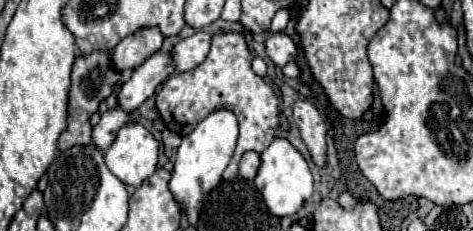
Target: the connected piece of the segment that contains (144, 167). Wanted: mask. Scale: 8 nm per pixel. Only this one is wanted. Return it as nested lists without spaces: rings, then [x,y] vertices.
[[[128,122],[120,128],[114,144],[106,150],[106,166],[124,184],[138,188],[158,164],[158,142],[138,122]]]

